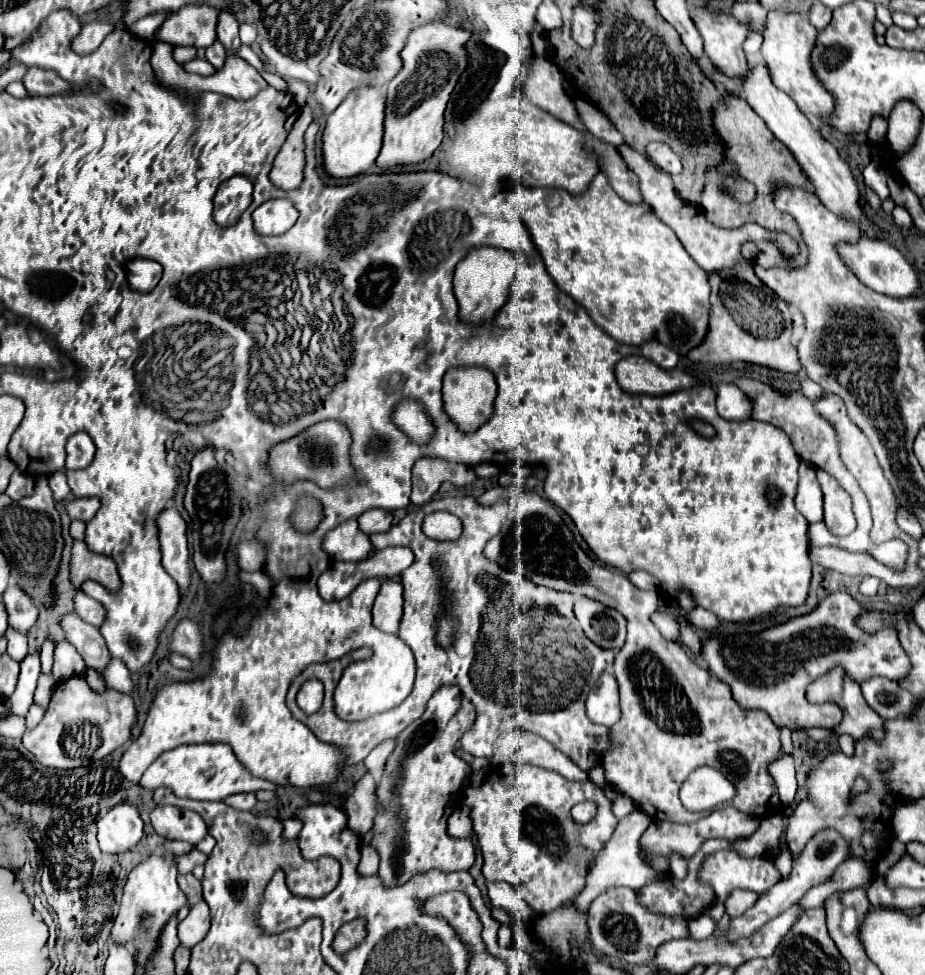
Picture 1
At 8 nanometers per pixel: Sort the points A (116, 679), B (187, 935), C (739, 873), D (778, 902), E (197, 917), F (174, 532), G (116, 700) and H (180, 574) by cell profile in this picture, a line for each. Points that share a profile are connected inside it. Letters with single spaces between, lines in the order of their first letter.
A
B E
C
D
F H
G

